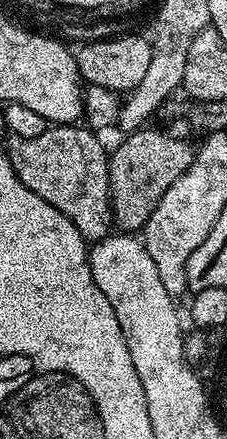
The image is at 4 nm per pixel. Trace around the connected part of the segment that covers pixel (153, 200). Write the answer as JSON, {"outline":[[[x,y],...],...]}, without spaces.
{"outline":[[[149,125],[140,131],[128,132],[125,140],[117,148],[112,148],[109,157],[109,200],[118,232],[137,233],[145,228],[151,213],[155,213],[155,205],[163,201],[163,193],[167,193],[167,189],[171,189],[171,185],[175,185],[175,181],[179,181],[191,165],[194,144],[189,144],[185,140],[188,138],[180,134],[165,131],[156,131],[153,125]]]}

